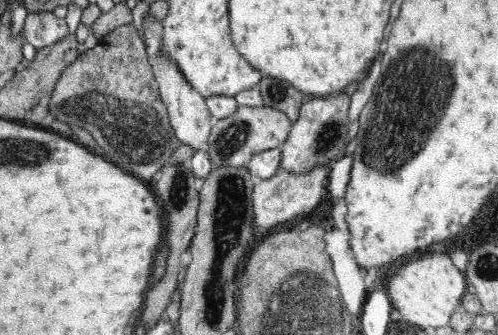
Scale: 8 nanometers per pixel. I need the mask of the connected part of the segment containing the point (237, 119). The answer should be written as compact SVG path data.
M264 104L261 106L237 105L237 109L225 117L218 119L209 129L208 153L212 169L215 167L248 167L249 161L257 153L268 149L281 148L289 137L291 123L289 118L278 109Z

